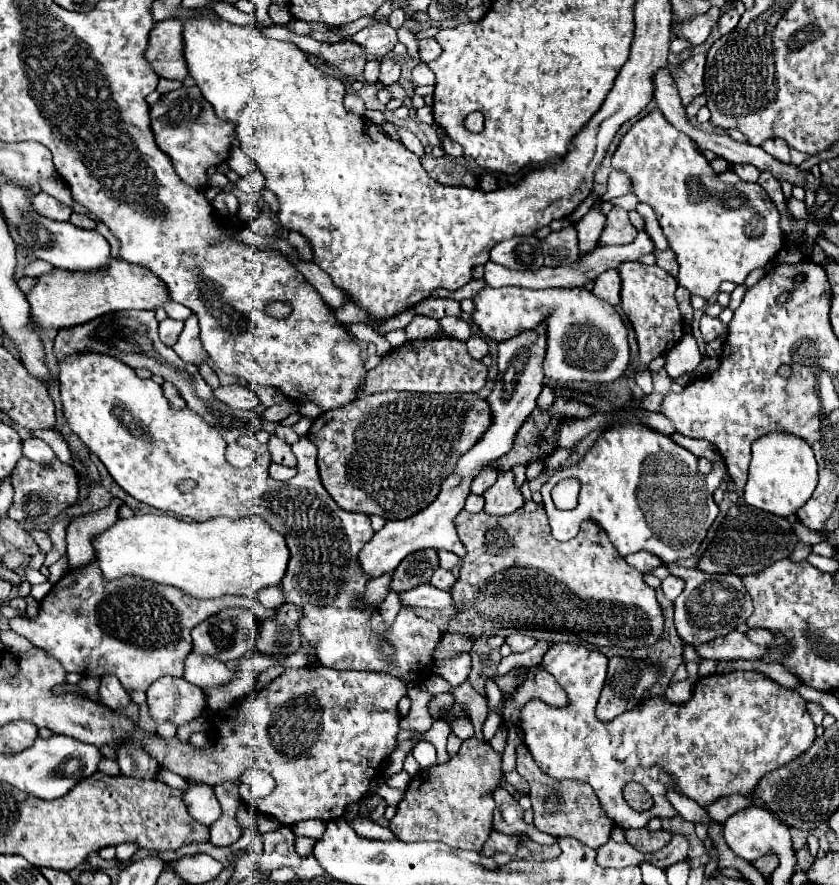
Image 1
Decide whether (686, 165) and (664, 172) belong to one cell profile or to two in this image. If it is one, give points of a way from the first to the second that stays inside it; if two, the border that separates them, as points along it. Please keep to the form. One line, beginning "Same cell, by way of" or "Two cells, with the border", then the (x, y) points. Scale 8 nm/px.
Same cell, by way of (675, 163)

